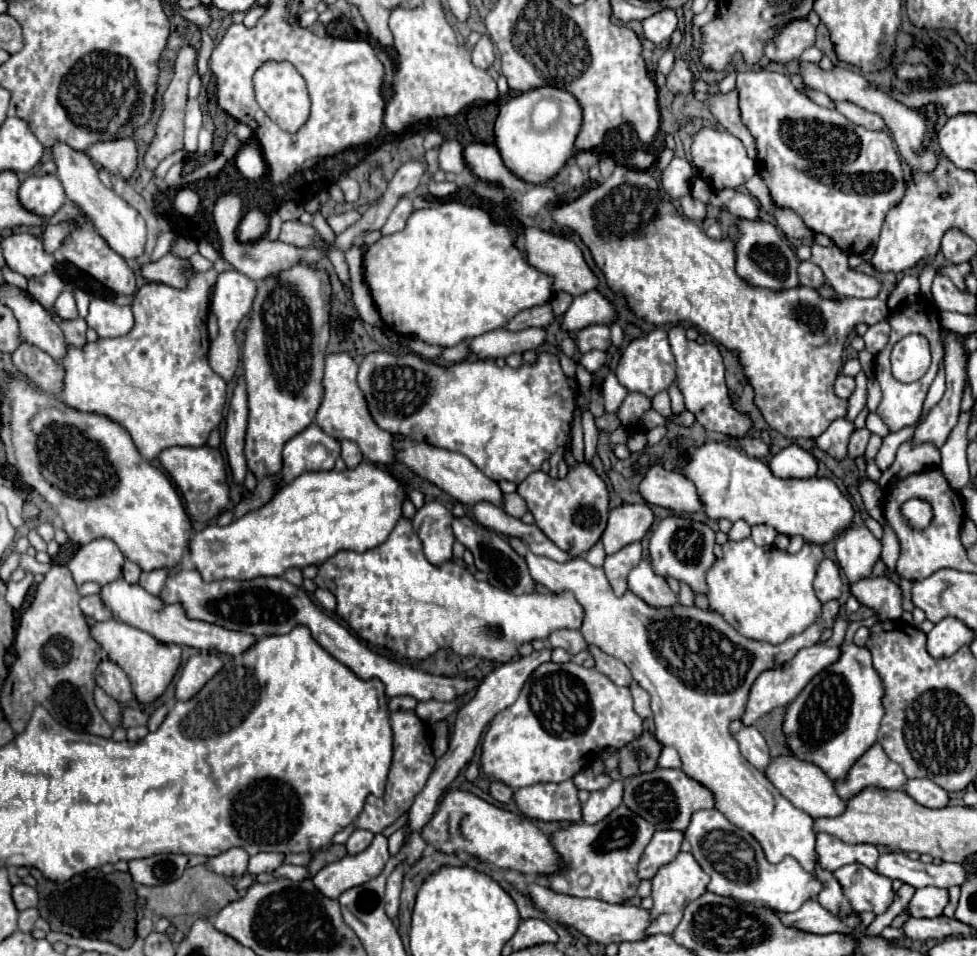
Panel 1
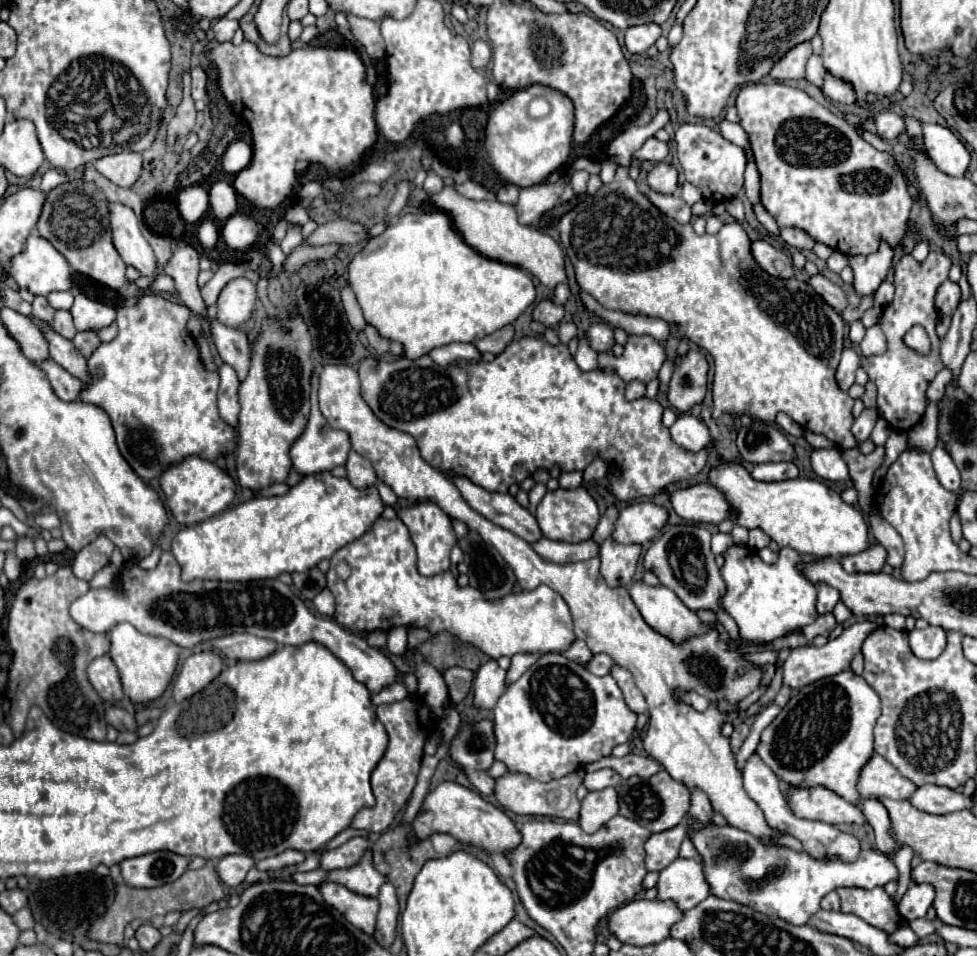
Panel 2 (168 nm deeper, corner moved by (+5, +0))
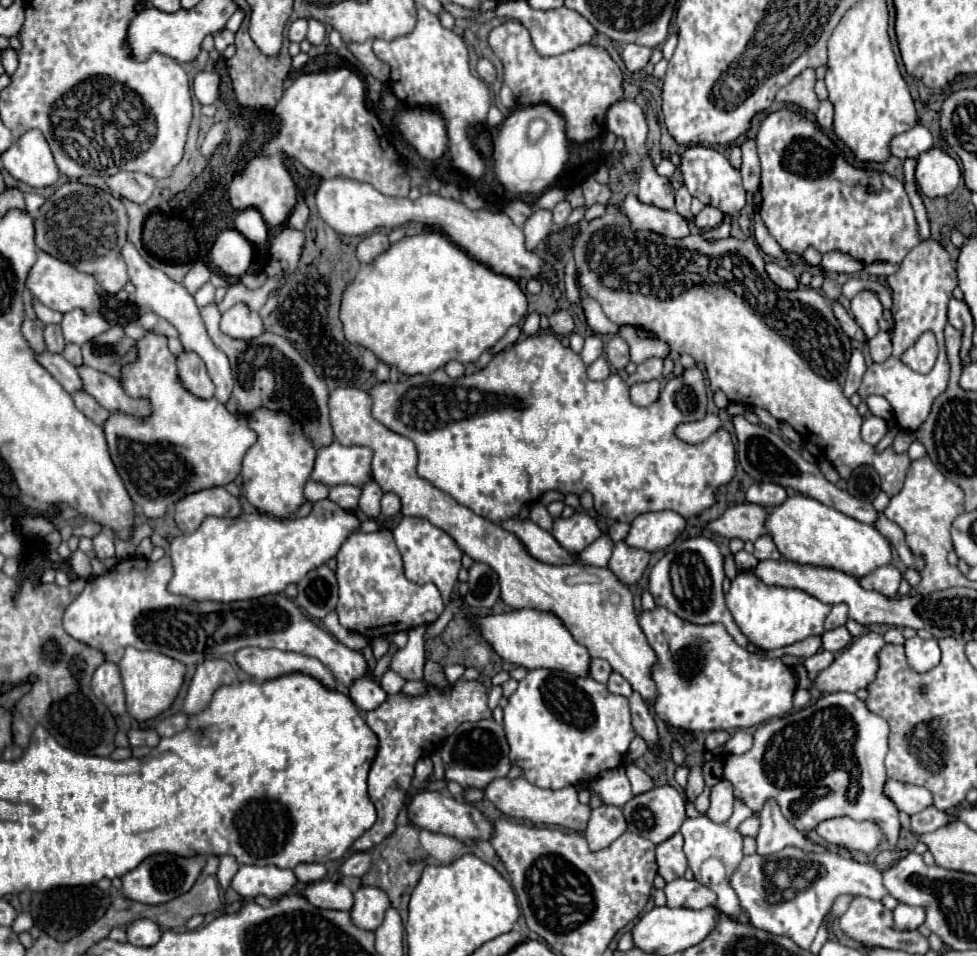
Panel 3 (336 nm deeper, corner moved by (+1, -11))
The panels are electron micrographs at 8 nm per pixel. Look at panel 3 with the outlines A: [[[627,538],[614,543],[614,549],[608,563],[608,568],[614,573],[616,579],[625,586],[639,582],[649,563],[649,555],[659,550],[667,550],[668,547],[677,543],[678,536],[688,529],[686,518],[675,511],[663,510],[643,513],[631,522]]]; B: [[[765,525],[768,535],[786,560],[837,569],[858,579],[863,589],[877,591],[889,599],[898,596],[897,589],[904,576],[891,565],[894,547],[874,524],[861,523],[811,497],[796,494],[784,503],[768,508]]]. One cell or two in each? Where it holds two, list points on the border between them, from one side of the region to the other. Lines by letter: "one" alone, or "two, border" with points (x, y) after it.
A: two, border (623, 540), (630, 546), (642, 548), (650, 553)
B: two, border (890, 564), (879, 566), (858, 579)

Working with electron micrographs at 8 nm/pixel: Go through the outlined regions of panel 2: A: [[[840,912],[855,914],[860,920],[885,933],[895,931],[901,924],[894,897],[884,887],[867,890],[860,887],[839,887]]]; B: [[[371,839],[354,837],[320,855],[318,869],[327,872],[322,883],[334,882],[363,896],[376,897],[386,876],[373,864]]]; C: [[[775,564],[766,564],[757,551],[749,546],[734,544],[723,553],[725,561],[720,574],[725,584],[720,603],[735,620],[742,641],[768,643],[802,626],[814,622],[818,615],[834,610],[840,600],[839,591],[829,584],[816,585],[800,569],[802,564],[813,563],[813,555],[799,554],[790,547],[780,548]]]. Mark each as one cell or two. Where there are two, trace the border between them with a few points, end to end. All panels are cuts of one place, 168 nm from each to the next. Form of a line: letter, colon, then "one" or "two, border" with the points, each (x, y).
A: one
B: two, border (370, 847), (356, 863), (348, 867), (331, 869), (327, 872)
C: two, border (816, 585), (815, 609), (818, 614)

